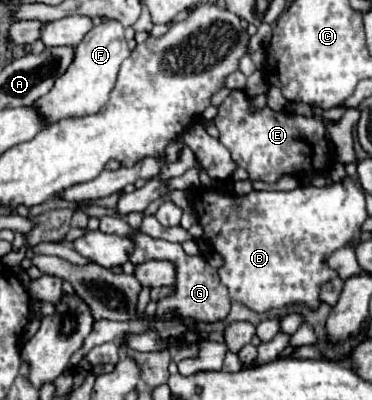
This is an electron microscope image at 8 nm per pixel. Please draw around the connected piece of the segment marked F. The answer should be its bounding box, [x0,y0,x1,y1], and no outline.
[35,19,129,123]

